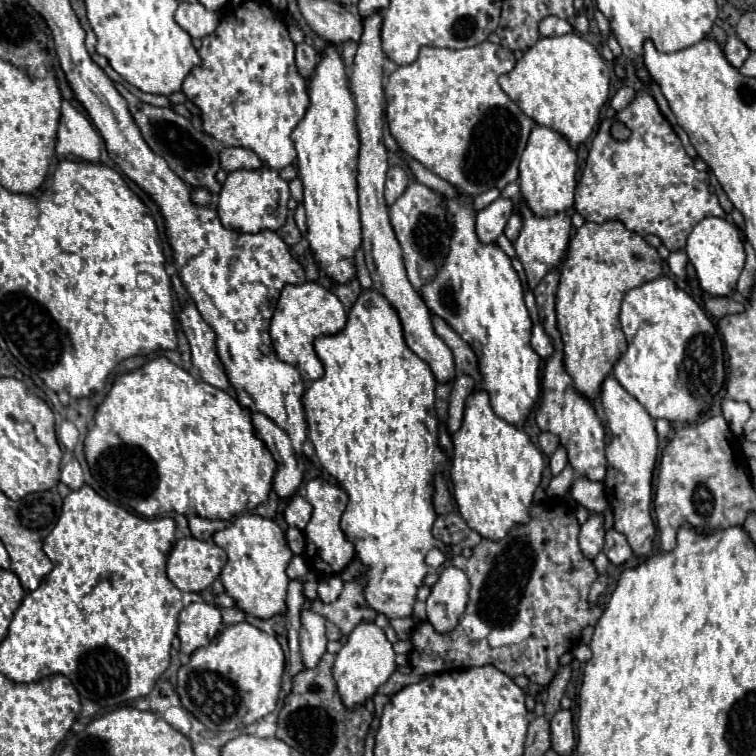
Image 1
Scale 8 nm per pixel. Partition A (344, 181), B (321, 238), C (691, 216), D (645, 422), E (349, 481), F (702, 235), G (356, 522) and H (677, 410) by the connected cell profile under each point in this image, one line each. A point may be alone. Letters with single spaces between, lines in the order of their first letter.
A B
C
D
E G
F
H

